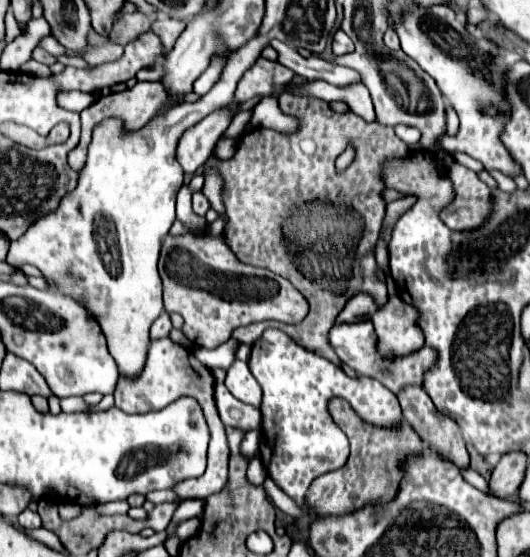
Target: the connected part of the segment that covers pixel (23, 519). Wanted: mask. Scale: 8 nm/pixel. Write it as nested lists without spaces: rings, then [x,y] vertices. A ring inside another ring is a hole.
[[[23,510],[17,518],[17,522],[23,526],[23,528],[41,528],[41,518],[35,510]]]

